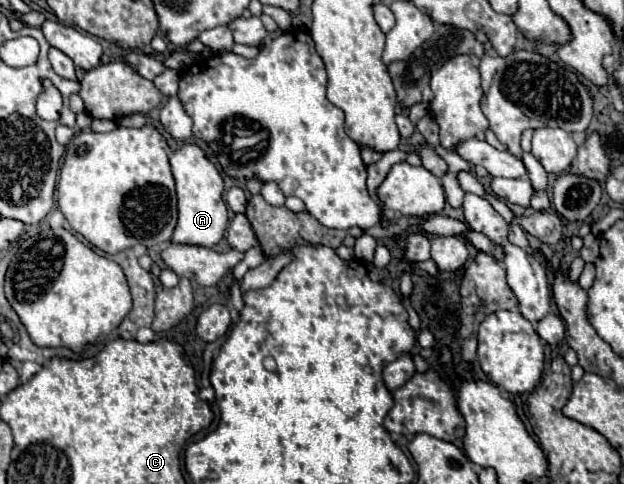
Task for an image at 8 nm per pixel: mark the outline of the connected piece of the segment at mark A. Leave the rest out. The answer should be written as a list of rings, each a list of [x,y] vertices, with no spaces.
[[[184,144],[180,150],[176,150],[170,156],[170,166],[178,194],[178,224],[170,242],[214,248],[222,240],[228,226],[228,208],[222,200],[224,182],[216,166],[206,158],[206,154],[196,144]]]

